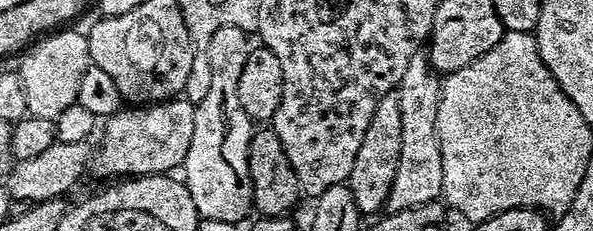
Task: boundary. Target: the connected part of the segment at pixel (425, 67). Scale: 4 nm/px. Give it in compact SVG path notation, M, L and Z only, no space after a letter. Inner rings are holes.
M421 52L407 64L407 72L403 72L403 80L397 85L395 93L399 100L399 116L403 119L403 136L399 144L399 166L395 168L395 180L384 205L386 211L410 210L442 197L443 158L437 139L437 108L442 85L442 79Z

